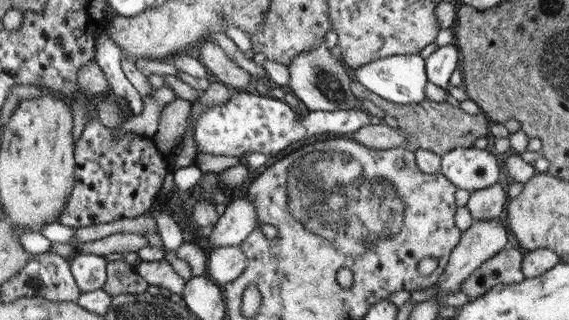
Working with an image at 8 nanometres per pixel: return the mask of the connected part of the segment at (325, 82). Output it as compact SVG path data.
M326 40L309 51L297 54L287 66L290 80L285 90L296 94L297 100L302 100L310 111L341 111L359 107L359 101L352 92L351 71L340 58L332 55L326 46Z

